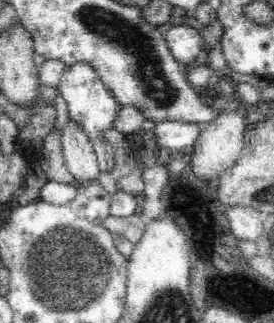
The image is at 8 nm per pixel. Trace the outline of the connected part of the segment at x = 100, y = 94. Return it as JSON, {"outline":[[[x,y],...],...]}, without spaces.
{"outline":[[[75,62],[70,65],[61,76],[58,85],[58,91],[65,98],[68,105],[68,118],[71,118],[75,124],[83,126],[83,130],[89,136],[89,142],[93,144],[93,149],[98,161],[100,171],[108,172],[114,166],[114,149],[102,137],[102,133],[113,127],[113,121],[118,117],[118,110],[121,107],[118,101],[107,89],[107,86],[101,82],[101,76],[95,72],[95,67],[89,62]]]}

